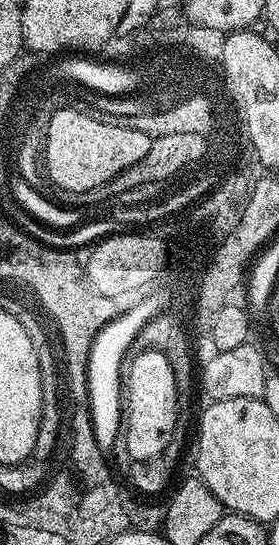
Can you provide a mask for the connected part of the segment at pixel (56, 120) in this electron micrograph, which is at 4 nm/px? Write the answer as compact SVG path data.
M78 107L59 108L49 122L45 165L50 183L64 188L67 192L82 194L109 182L121 170L129 170L133 162L141 162L149 154L152 137L133 130L130 123L110 124L107 120L98 120L87 112L78 112Z

